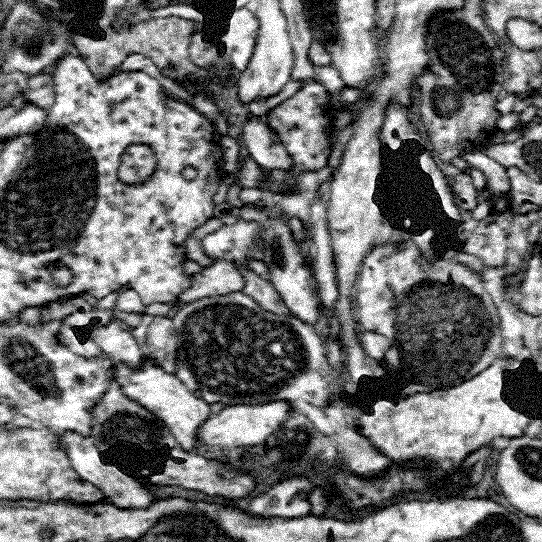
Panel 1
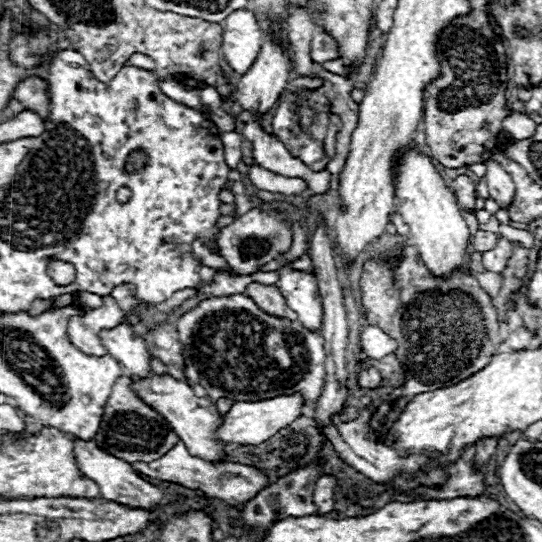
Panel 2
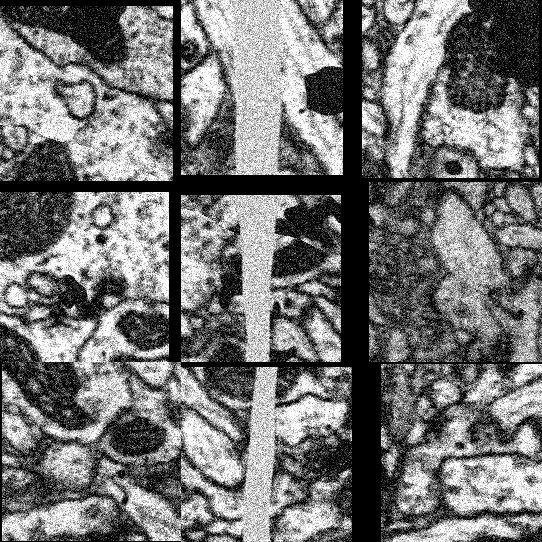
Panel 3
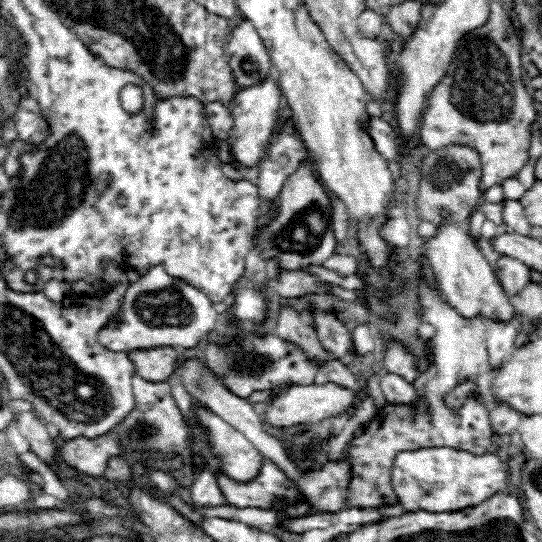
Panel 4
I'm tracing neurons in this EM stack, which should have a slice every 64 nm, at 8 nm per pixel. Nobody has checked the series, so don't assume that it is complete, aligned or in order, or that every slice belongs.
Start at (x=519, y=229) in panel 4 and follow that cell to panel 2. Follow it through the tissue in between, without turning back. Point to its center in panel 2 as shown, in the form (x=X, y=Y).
(x=502, y=190)

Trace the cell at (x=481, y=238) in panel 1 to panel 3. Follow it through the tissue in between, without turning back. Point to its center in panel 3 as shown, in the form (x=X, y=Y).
(x=515, y=236)

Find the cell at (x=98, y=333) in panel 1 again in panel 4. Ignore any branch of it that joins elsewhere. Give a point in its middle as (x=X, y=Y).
(x=157, y=365)

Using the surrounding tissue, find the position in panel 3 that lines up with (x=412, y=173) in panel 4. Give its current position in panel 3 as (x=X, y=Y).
(x=414, y=163)

